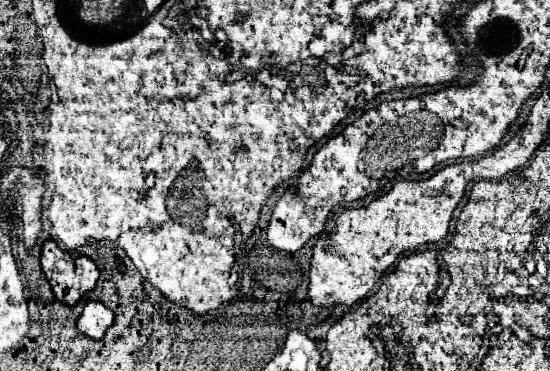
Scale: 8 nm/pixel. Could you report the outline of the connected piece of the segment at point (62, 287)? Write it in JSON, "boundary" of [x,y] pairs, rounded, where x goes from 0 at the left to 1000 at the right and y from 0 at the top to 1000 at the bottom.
{"boundary":[[[84,647],[76,663],[73,712],[98,798],[116,819],[138,819],[175,771],[182,739],[160,690],[131,690],[109,674],[95,647]]]}

